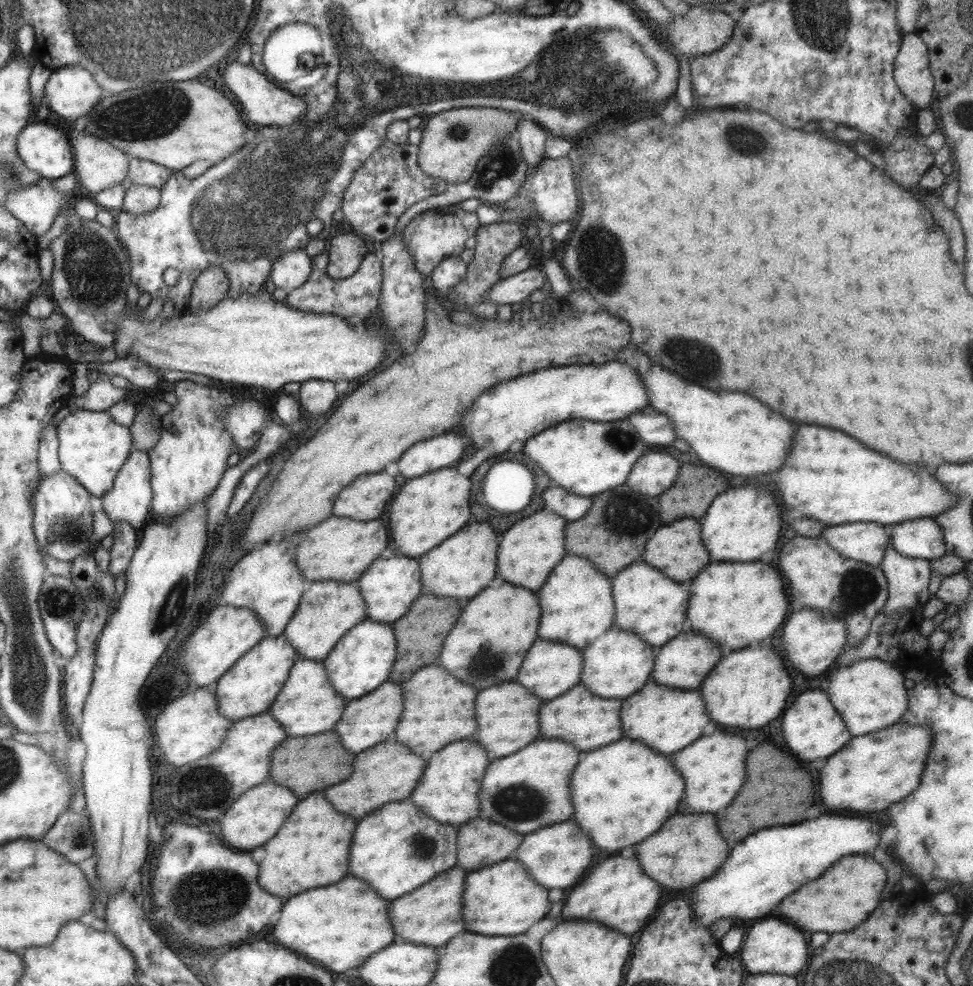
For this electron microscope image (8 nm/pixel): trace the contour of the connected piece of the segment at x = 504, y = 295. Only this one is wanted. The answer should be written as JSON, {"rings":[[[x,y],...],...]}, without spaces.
{"rings":[[[530,267],[528,270],[515,276],[500,279],[488,292],[488,302],[492,301],[497,305],[514,304],[528,298],[534,290],[546,287],[547,277],[540,268]]]}

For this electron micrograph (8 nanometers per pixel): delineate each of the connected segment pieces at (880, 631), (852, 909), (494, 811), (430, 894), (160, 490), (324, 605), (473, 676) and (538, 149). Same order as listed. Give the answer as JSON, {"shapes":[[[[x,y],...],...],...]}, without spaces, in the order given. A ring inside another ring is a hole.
{"shapes":[[[[890,544],[880,567],[888,581],[888,600],[884,608],[874,616],[869,636],[858,644],[858,648],[847,646],[838,655],[834,667],[843,667],[860,659],[880,659],[884,662],[898,662],[898,666],[916,666],[928,662],[934,651],[928,637],[920,634],[924,620],[924,607],[932,598],[929,590],[931,565],[928,560],[909,558],[899,554]]],[[[844,856],[838,864],[832,864],[830,870],[824,872],[818,880],[786,896],[778,908],[782,916],[790,918],[796,926],[804,930],[830,934],[844,932],[856,928],[874,912],[884,886],[886,886],[886,870],[882,868],[882,864],[866,856]]],[[[536,739],[524,748],[514,752],[510,756],[504,756],[491,762],[486,767],[486,776],[482,780],[482,790],[478,792],[480,798],[480,818],[490,818],[510,830],[516,828],[516,832],[528,834],[538,828],[564,822],[572,816],[574,808],[570,802],[570,774],[574,766],[578,764],[580,750],[576,750],[570,742],[562,739],[542,740]]],[[[454,866],[452,870],[441,872],[420,888],[393,900],[388,912],[398,941],[442,948],[454,936],[466,931],[466,922],[462,916],[464,907],[462,895],[464,895],[466,874],[468,872],[462,870],[462,867]]],[[[198,378],[179,380],[174,388],[176,405],[162,418],[161,435],[149,451],[153,513],[175,518],[208,496],[218,487],[229,466],[228,457],[238,451],[230,432],[226,430],[223,412],[238,397],[232,392],[204,384]]],[[[318,580],[309,584],[302,595],[298,611],[286,626],[283,636],[292,644],[300,658],[323,661],[342,636],[367,618],[367,604],[355,582]]],[[[506,581],[498,588],[488,586],[481,590],[468,602],[456,625],[444,639],[442,653],[437,660],[440,666],[476,690],[494,686],[494,664],[496,684],[514,680],[526,653],[539,637],[542,606],[534,592]]],[[[529,117],[522,118],[516,126],[516,139],[527,164],[537,167],[545,159],[544,152],[548,131]]]]}

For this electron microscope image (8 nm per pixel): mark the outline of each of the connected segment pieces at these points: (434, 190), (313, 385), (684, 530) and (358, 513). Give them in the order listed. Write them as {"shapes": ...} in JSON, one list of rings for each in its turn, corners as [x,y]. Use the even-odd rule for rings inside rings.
{"shapes":[[[[385,140],[362,167],[356,169],[354,177],[346,187],[341,206],[345,220],[356,234],[372,236],[383,242],[394,234],[398,218],[416,202],[429,196],[442,194],[447,189],[446,182],[422,171],[418,165],[418,145],[396,144]]],[[[306,380],[301,383],[299,394],[300,406],[308,414],[324,414],[338,400],[339,394],[331,380]]],[[[686,518],[676,520],[670,525],[662,525],[648,539],[641,561],[658,568],[672,580],[686,585],[686,580],[692,580],[706,565],[711,563],[711,557],[702,542],[700,520]]],[[[366,474],[358,476],[346,486],[336,498],[334,515],[354,520],[374,520],[396,494],[396,480],[388,474]]]]}

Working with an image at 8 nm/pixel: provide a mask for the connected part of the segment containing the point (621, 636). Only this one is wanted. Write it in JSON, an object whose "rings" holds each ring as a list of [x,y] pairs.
{"rings":[[[614,626],[583,650],[581,683],[602,698],[628,698],[651,680],[657,652],[657,648],[644,642],[638,634]]]}

